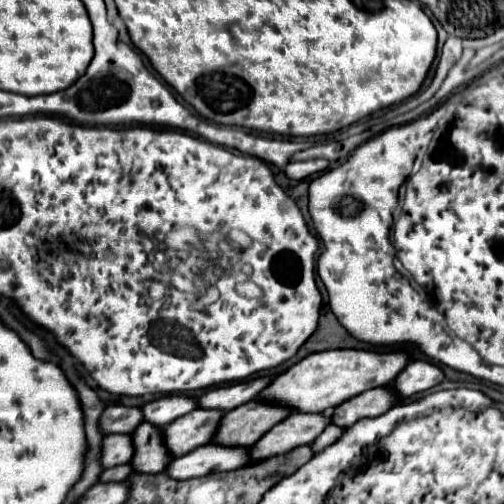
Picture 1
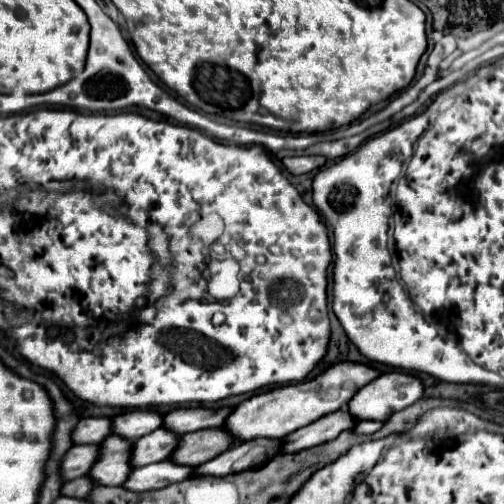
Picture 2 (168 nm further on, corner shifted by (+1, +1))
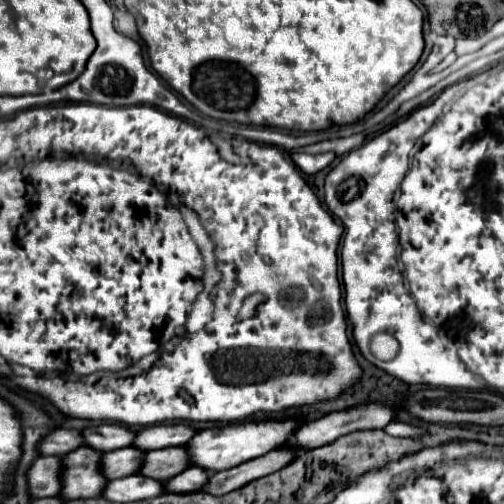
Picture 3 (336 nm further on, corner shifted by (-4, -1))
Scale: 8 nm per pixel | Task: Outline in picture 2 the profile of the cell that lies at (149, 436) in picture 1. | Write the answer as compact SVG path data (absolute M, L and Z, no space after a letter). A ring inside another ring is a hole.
M112 435L102 443L100 461L92 469L90 477L100 485L124 485L132 473L132 441L126 437Z

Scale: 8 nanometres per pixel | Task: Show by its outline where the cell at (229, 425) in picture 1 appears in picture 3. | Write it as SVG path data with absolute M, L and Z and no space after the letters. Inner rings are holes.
M167 447L161 451L147 451L139 469L139 475L165 481L173 475L179 475L183 469L189 467L187 451L183 447Z

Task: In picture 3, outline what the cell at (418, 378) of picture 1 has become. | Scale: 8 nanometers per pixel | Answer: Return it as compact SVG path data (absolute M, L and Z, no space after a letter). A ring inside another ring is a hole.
M369 403L349 411L331 413L317 421L307 421L299 425L293 435L283 443L283 447L295 451L311 451L323 445L333 443L337 437L361 431L361 429L383 429L395 417L395 411L389 405Z

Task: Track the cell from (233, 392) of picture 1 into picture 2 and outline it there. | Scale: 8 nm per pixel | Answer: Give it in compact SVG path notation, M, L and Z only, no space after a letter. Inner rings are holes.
M178 407L164 417L164 425L168 429L176 429L178 433L192 433L200 429L222 427L226 417L232 413L232 407Z

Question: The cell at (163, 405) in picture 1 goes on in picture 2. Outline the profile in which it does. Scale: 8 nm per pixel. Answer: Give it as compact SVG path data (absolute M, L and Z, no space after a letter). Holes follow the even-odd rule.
M130 409L130 411L116 415L112 421L114 421L114 433L130 441L136 441L152 433L154 429L162 427L164 415L158 411L150 411L150 409Z

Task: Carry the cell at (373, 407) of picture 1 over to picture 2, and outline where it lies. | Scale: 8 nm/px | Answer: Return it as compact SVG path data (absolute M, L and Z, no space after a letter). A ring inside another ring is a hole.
M340 409L334 413L328 413L314 423L290 433L284 439L284 453L296 453L302 449L310 449L312 445L320 445L322 441L336 439L338 433L352 429L356 425L356 417L348 409Z

